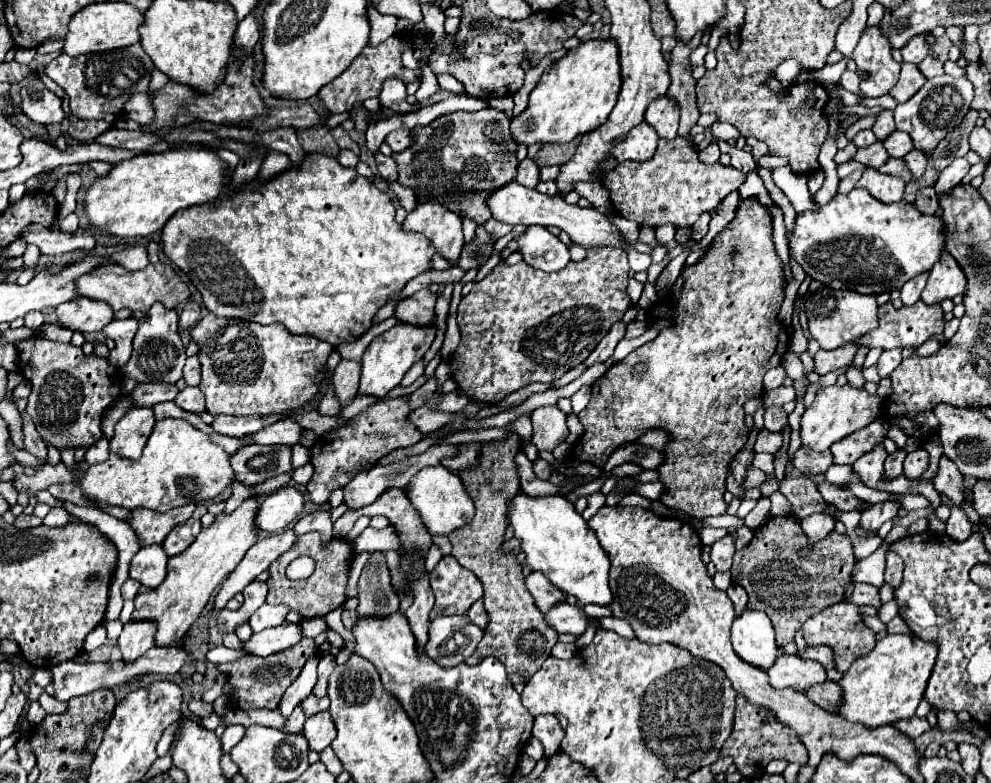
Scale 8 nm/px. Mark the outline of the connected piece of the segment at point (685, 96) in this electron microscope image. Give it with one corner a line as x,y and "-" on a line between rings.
698,32
696,36
692,36
692,40
688,42
678,42
676,48
672,50
672,58
670,58
670,88
668,88
668,96
674,98
680,106
680,128
678,134
688,138
690,128
696,124
700,112
696,106
696,94
694,94
694,78
692,78
692,64
690,64
690,52
694,48
700,46
700,38
702,32

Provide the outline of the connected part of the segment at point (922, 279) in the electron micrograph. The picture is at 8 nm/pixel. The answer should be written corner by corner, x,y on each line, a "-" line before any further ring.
928,274
916,276
916,280
908,280
904,284
904,288
900,290
900,300
904,302
904,306
912,306
912,304
916,304
920,300
920,294
922,294
922,288
926,284
926,278
928,278

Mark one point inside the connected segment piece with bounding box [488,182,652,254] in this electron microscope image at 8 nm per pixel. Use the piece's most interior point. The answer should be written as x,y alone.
514,204

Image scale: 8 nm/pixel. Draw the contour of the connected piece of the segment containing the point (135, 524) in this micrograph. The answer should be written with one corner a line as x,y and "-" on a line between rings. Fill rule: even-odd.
186,504
180,508
172,508
164,514
156,512
156,510
146,510
146,508
136,508
132,510
132,520
130,526
132,530
138,534
140,544
148,546
148,544
162,544
162,540
166,538
166,534
182,524
184,520
188,520
194,512
194,504

